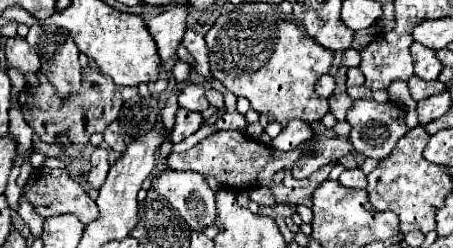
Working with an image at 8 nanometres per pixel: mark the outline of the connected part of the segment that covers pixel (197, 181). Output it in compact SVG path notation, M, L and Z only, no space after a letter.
M165 169L151 179L151 189L165 197L193 231L211 225L217 217L215 193L197 171Z

